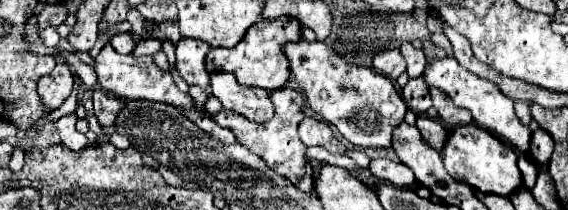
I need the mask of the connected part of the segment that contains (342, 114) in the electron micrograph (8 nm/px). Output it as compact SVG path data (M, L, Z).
M288 41L284 43L284 55L290 63L292 77L298 81L300 91L306 97L308 107L324 121L334 125L344 139L360 149L392 145L392 131L400 121L404 121L406 103L388 77L370 67L348 63L330 45L320 41Z

